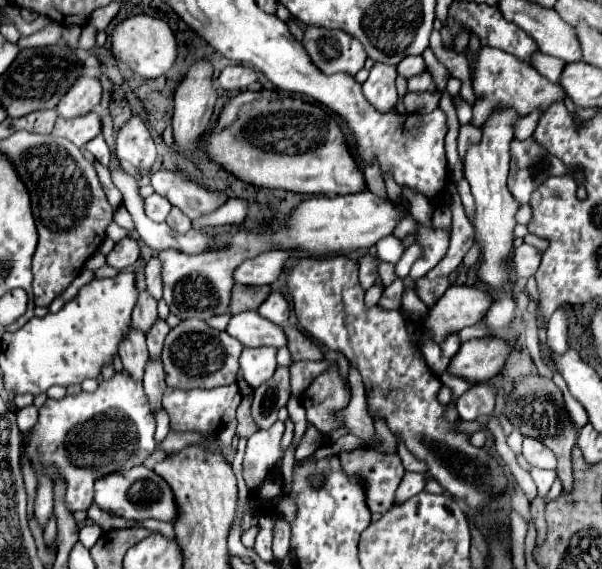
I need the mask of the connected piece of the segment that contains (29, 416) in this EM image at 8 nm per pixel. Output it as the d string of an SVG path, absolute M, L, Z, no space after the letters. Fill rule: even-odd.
M29 405L29 407L25 407L25 409L21 409L17 413L17 423L19 423L21 431L33 429L35 423L37 423L37 419L39 419L39 413L37 413L37 409L33 405Z

